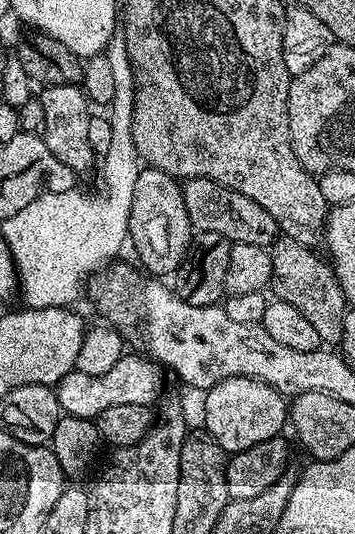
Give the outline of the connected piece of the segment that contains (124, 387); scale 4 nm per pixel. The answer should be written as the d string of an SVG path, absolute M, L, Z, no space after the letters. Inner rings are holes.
M130 352L123 353L122 358L116 360L116 365L100 376L88 376L85 372L70 370L68 376L60 379L56 387L59 411L63 415L96 420L104 412L108 412L108 408L116 408L120 404L149 407L150 401L157 396L158 389L162 386L163 371L149 357L146 358Z

